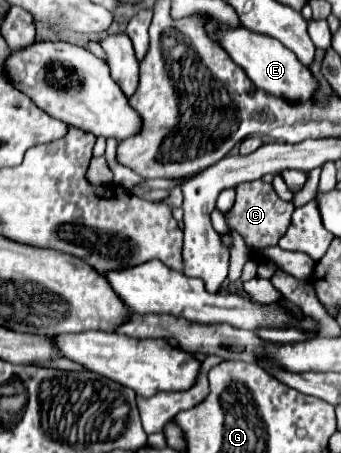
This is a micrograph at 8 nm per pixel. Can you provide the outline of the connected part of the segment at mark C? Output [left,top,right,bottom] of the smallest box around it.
[226,180,294,252]

